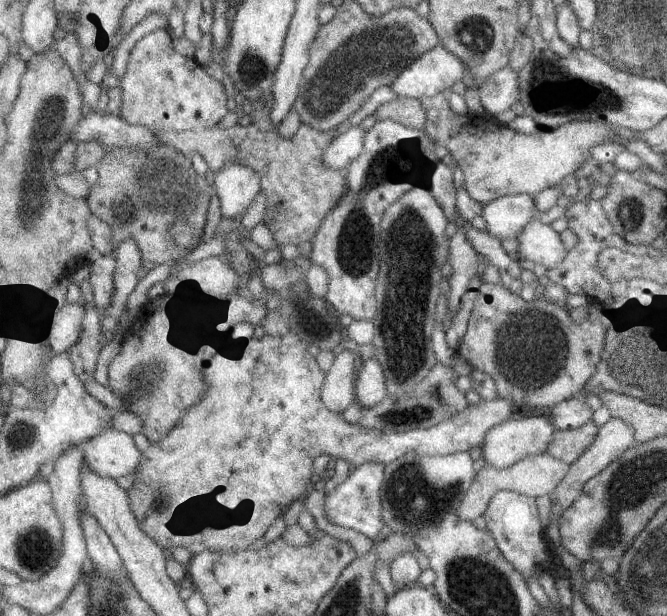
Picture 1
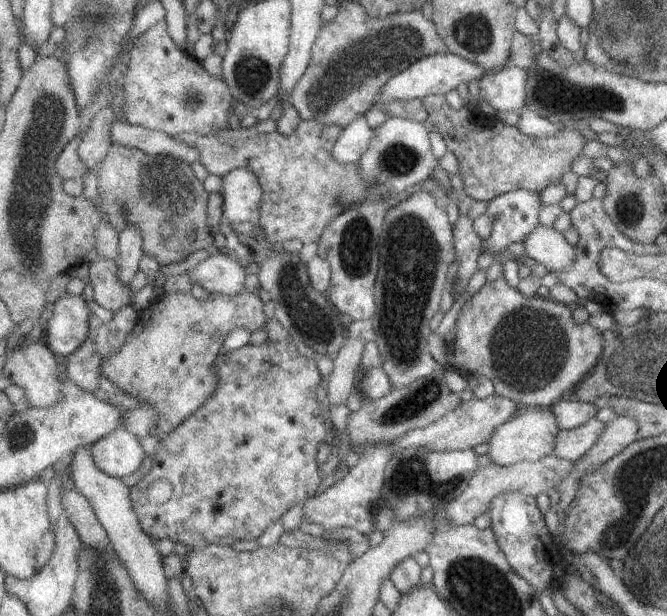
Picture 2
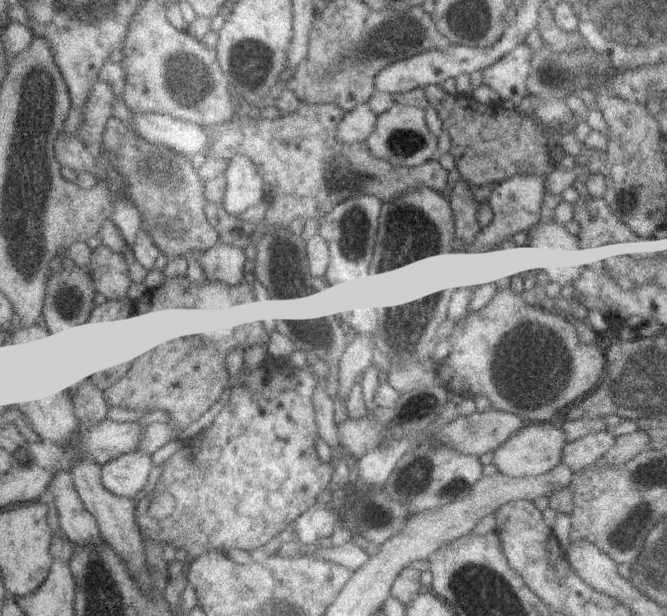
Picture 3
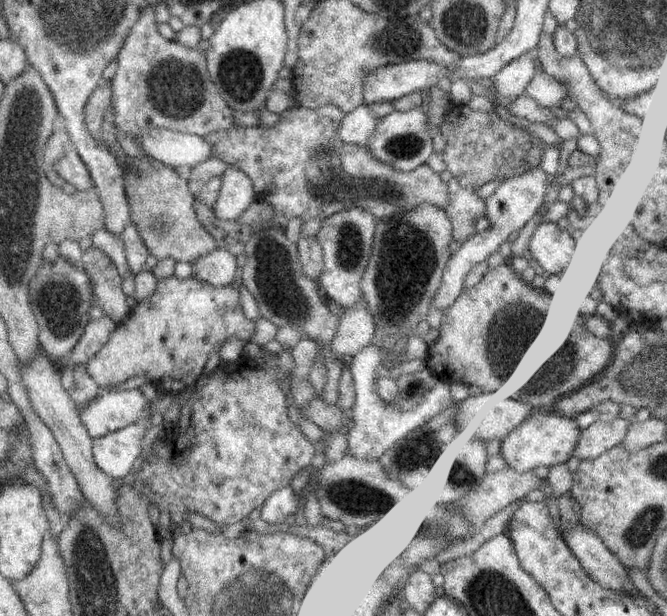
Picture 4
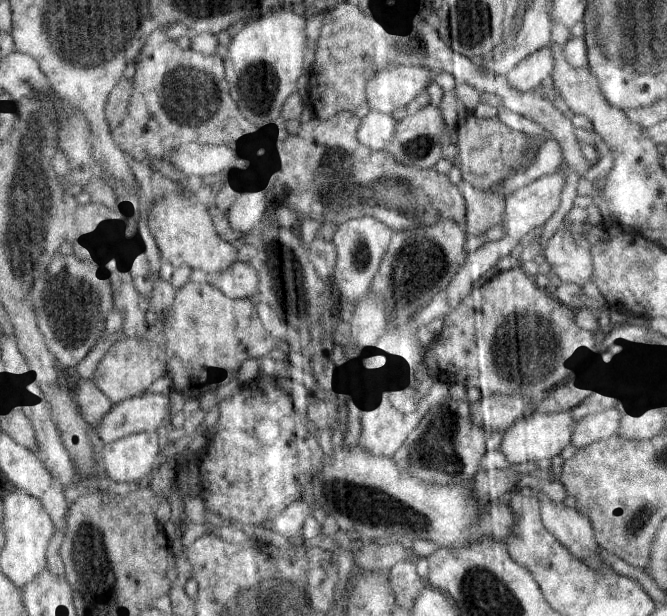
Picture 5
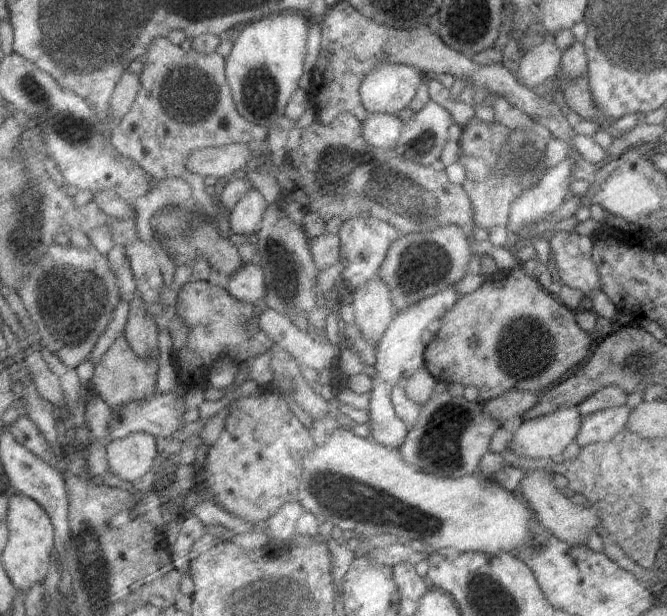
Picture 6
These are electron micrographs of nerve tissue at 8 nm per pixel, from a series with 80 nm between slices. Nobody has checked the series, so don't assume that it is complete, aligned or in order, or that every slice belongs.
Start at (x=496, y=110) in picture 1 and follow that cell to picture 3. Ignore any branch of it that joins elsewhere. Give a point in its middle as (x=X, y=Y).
(x=509, y=78)

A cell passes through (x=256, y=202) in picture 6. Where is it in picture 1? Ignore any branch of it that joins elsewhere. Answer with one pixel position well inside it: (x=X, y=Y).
(x=240, y=187)

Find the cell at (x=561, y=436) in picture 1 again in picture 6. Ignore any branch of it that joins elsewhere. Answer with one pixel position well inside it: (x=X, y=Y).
(x=606, y=425)

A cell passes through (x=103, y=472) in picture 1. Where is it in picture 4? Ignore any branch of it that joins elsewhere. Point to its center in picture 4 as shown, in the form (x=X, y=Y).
(x=117, y=454)

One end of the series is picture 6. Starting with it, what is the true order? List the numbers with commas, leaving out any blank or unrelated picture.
6, 5, 4, 3, 2, 1

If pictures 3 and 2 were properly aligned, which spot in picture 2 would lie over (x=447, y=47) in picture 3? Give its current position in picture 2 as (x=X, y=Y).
(x=449, y=57)

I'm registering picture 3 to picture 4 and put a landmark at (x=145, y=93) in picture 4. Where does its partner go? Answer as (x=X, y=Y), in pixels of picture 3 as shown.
(x=155, y=81)

